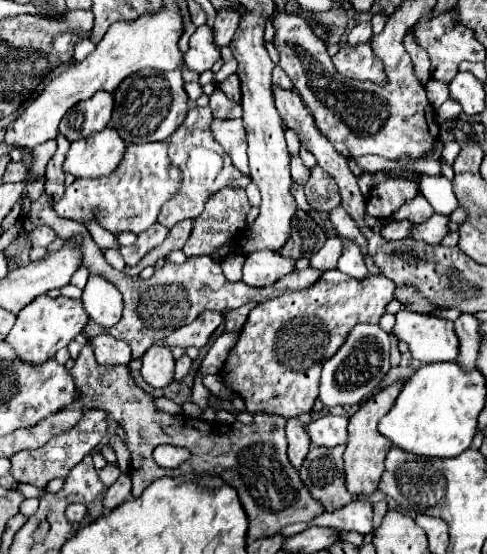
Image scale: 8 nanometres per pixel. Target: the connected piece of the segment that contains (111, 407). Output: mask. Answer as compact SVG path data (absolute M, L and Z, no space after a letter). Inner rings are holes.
M88 342L80 356L76 358L74 368L70 370L76 378L76 388L82 394L88 394L90 408L104 410L112 416L120 428L126 432L126 442L132 454L130 474L132 478L132 494L140 496L146 486L150 486L156 478L164 476L182 476L188 472L210 472L220 474L230 486L238 490L240 502L248 514L250 528L248 536L268 538L280 532L284 526L294 522L312 522L316 516L324 512L324 506L312 498L310 490L302 482L298 470L288 460L288 442L286 442L286 420L270 414L254 414L252 424L210 424L204 420L190 418L186 414L170 416L156 410L150 394L140 390L128 368L102 366L94 358L94 348ZM158 444L186 446L192 456L184 464L174 470L164 470L152 460L152 450Z

